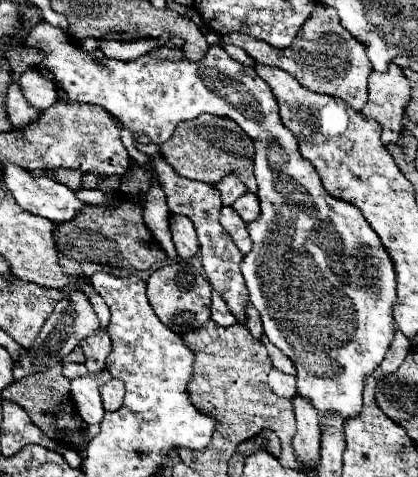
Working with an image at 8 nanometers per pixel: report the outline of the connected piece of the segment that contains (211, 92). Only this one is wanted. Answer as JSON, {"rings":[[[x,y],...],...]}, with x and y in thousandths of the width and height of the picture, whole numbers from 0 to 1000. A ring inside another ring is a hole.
{"rings":[[[96,46],[62,75],[62,96],[100,109],[100,130],[86,134],[81,147],[129,176],[139,214],[239,218],[278,243],[316,285],[349,285],[373,302],[397,298],[431,252],[459,252],[488,235],[545,243],[603,285],[612,298],[608,365],[627,449],[608,470],[593,470],[608,520],[584,537],[574,558],[598,612],[598,633],[627,662],[641,713],[703,759],[713,776],[713,826],[756,855],[761,872],[813,868],[823,885],[852,876],[866,860],[871,801],[914,759],[947,696],[947,671],[938,658],[952,637],[943,549],[866,444],[847,428],[809,419],[770,394],[761,361],[718,327],[703,281],[675,260],[665,214],[646,180],[608,143],[589,143],[550,122],[526,92],[507,92],[493,122],[474,130],[392,130],[349,117],[292,130],[258,122],[234,101],[201,105],[172,88],[182,84],[115,46]]]}

